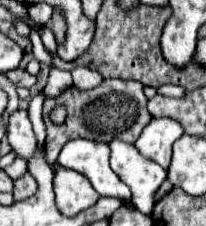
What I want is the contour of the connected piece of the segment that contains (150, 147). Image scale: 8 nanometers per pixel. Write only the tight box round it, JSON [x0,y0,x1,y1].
[136,120,184,168]

